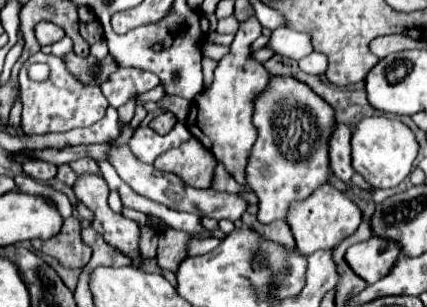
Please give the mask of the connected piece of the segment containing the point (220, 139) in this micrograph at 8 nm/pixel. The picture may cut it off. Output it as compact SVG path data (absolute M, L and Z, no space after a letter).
M257 16L247 18L241 22L235 40L231 44L231 52L219 62L215 68L215 80L211 88L203 90L199 96L195 96L191 104L191 112L187 118L189 132L207 148L213 152L217 160L225 164L225 168L233 174L233 178L245 186L245 164L251 146L255 144L257 130L251 124L253 114L253 98L267 86L269 72L255 60L249 58L249 46L253 40L261 36L261 22Z

